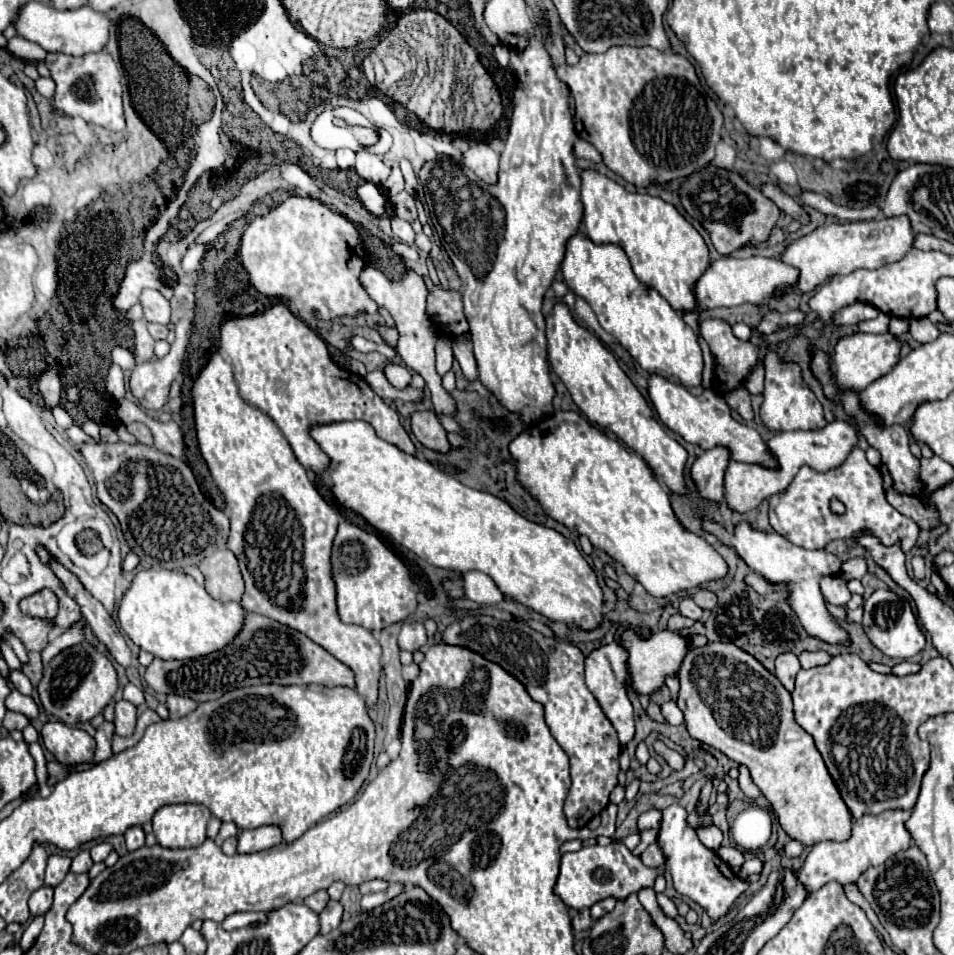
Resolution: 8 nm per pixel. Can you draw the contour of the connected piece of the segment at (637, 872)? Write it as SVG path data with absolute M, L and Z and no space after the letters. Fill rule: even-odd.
M621 840L607 846L583 846L579 852L565 852L561 856L561 870L555 884L555 894L559 894L559 898L569 908L581 910L593 906L603 898L613 896L619 900L621 896L629 896L629 892L639 892L645 886L653 886L657 874L661 872L663 868L647 868L641 858L633 856Z

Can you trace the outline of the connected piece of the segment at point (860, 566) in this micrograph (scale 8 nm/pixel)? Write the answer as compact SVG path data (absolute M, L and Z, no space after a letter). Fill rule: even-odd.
M853 558L853 560L845 562L841 578L843 580L851 580L851 578L861 580L865 576L865 572L867 572L867 560L865 558Z

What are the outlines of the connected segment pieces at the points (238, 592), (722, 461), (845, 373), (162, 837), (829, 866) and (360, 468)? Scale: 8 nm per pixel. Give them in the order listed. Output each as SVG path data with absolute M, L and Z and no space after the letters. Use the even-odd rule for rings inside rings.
M219 548L199 564L205 576L205 590L219 602L239 602L245 592L237 558L231 550Z
M725 446L705 450L691 466L691 478L703 498L721 502L723 500L723 474L731 462L731 452Z
M859 332L853 336L841 338L833 352L833 368L835 368L839 390L861 392L871 382L885 376L885 372L889 372L889 368L893 368L893 364L897 364L899 350L901 350L901 344L897 342L897 338L891 332L887 332L887 334L861 334Z
M201 804L163 806L153 816L157 844L165 848L191 848L205 842L205 824L211 812Z
M887 810L879 816L863 816L859 820L853 822L853 834L849 840L845 842L819 842L811 848L811 852L807 854L803 866L797 872L799 884L807 890L807 894L819 890L821 886L825 886L827 882L835 880L841 886L845 884L853 884L867 868L871 866L881 866L887 858L895 856L897 852L909 848L909 832L905 828L907 818L911 816L911 812L907 810Z
M351 420L335 422L329 426L313 426L311 436L331 458L331 468L327 470L327 474L333 480L333 494L337 496L337 500L353 512L361 514L379 533L403 544L437 568L453 570L459 574L479 570L491 576L503 596L523 604L525 608L541 614L551 622L565 622L567 626L579 630L595 630L601 626L605 604L603 588L579 548L563 534L525 520L505 500L467 488L453 476L441 472L431 462L405 454L397 446L381 440L375 434L373 426L367 422Z

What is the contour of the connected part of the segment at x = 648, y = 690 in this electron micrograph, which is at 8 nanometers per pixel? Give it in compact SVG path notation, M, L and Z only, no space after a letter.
M625 630L621 634L621 644L629 648L629 678L631 688L639 694L653 694L659 686L663 686L665 676L673 676L687 652L687 638L681 638L677 632L671 630L657 630L651 634L649 640L641 640L637 632Z

